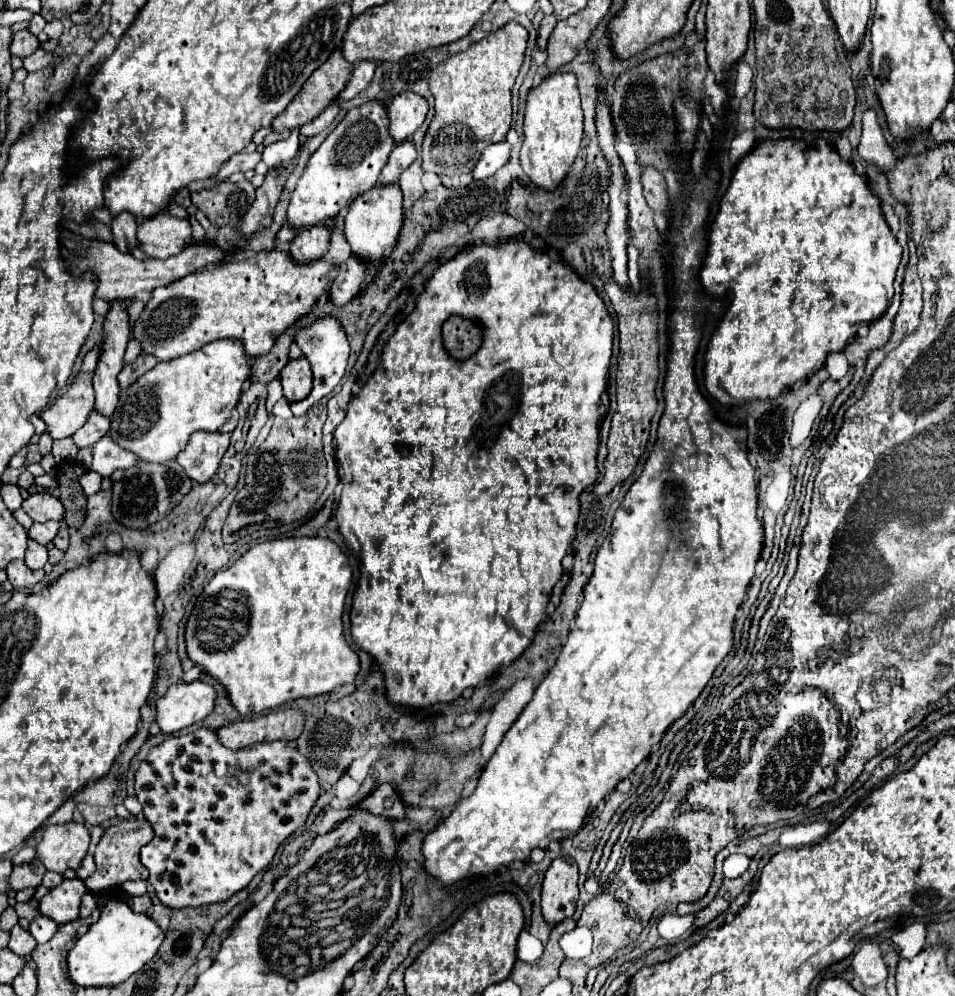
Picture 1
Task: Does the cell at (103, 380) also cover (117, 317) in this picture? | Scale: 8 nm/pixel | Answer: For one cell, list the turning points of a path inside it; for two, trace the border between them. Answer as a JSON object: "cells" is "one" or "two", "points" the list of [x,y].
{"cells":"one","points":[[115,368]]}

